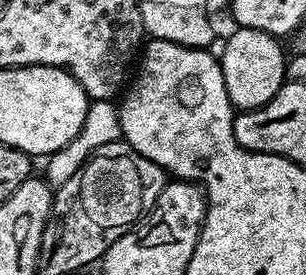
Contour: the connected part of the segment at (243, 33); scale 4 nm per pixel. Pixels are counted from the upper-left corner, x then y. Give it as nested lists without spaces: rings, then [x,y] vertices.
[[[235,29],[235,34],[226,42],[220,53],[222,71],[224,72],[224,88],[228,88],[228,100],[235,111],[255,110],[282,87],[287,81],[287,55],[282,55],[282,46],[273,34],[265,34],[259,30]]]

